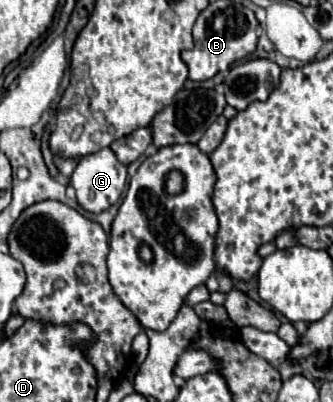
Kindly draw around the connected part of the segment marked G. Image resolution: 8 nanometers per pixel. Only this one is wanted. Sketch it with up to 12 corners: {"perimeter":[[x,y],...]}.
{"perimeter":[[110,147],[78,161],[70,177],[82,209],[120,199],[126,165]]}

